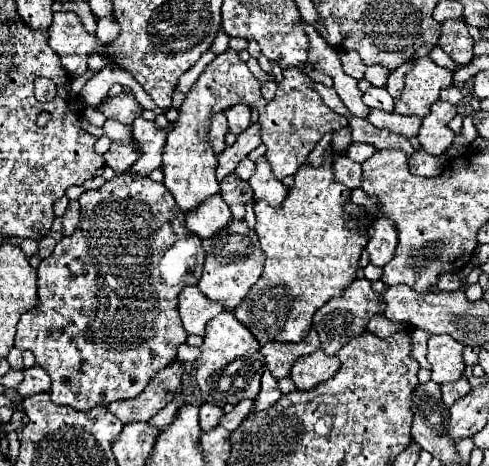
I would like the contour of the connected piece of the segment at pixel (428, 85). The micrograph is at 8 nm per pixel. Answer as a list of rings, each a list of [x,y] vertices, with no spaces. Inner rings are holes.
[[[423,56],[405,74],[405,86],[401,98],[395,100],[395,112],[415,114],[425,118],[433,102],[439,100],[439,92],[453,82],[453,72],[437,66],[429,56]]]

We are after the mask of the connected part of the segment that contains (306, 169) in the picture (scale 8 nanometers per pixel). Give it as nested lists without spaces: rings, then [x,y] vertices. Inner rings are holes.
[[[327,150],[319,168],[303,164],[295,174],[295,184],[281,206],[273,208],[263,200],[255,200],[255,232],[267,256],[261,278],[253,290],[243,298],[241,306],[233,310],[235,318],[243,322],[263,346],[269,340],[299,342],[311,328],[313,314],[333,296],[339,296],[345,286],[355,280],[361,250],[367,246],[367,230],[373,220],[369,216],[357,218],[345,212],[345,200],[351,200],[351,190],[335,182],[333,162],[345,150]],[[349,220],[359,220],[363,234],[349,228]]]

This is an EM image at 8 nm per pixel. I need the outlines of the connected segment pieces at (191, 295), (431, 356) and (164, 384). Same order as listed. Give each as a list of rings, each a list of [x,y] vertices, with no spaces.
[[[187,286],[179,294],[179,314],[187,334],[205,336],[205,326],[211,318],[215,318],[225,308],[209,298],[205,298],[197,286]]]
[[[441,334],[431,336],[427,344],[427,360],[433,368],[431,380],[437,384],[457,382],[463,376],[465,362],[463,362],[463,344],[457,342],[453,336]]]
[[[173,362],[161,372],[157,372],[153,376],[153,382],[149,382],[139,396],[113,402],[107,406],[107,410],[113,416],[117,416],[123,424],[147,422],[175,398],[175,394],[181,390],[181,382],[183,382],[181,362]]]

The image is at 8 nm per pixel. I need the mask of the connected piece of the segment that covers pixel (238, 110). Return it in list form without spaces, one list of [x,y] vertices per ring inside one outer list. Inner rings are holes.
[[[237,104],[225,110],[225,116],[229,120],[229,132],[233,134],[241,134],[251,126],[251,108],[247,104]]]

